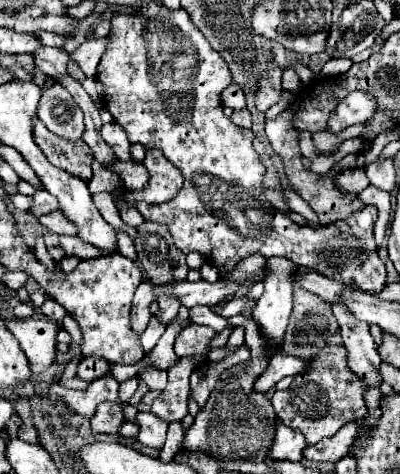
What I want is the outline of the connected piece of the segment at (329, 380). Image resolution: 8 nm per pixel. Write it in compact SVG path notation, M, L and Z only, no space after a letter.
M328 345L312 359L310 371L296 375L288 389L272 395L272 407L284 425L300 431L306 443L314 445L324 437L332 437L344 423L366 415L362 391L362 381L346 365L346 349L342 345Z

